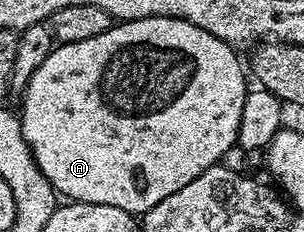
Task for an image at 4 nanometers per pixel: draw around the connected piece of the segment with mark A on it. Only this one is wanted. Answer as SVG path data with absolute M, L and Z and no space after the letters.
M147 17L137 21L121 21L113 24L102 35L94 35L94 39L82 39L82 43L69 45L57 44L42 67L30 75L30 83L24 88L18 116L22 135L46 179L61 198L72 203L85 205L109 205L133 215L143 215L150 211L166 195L174 195L174 191L182 191L186 183L198 179L210 167L221 164L223 156L237 144L239 123L242 116L243 103L247 98L249 87L246 80L246 69L240 66L237 50L227 45L222 39L210 35L210 31L202 31L202 27L194 27L194 23L183 21L177 17Z

